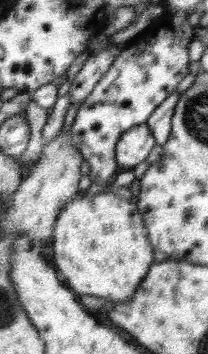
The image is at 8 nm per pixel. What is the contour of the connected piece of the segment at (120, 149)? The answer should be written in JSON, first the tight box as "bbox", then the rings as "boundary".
{"bbox":[117,125,156,170],"boundary":[[[137,125],[137,130],[129,129],[117,142],[117,162],[123,170],[133,169],[146,160],[156,145],[155,136],[147,125]]]}

